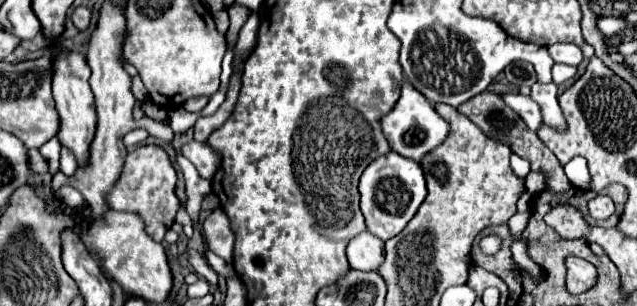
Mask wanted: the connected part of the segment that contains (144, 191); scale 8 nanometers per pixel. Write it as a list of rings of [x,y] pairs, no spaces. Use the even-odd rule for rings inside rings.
[[[143,145],[127,153],[121,175],[113,183],[113,187],[107,191],[105,199],[107,199],[107,205],[113,209],[139,215],[145,221],[147,235],[153,241],[163,241],[163,235],[167,231],[167,225],[163,223],[163,211],[165,207],[173,207],[173,215],[175,215],[175,211],[179,209],[179,199],[175,197],[175,181],[177,181],[177,173],[167,153],[155,145]]]

